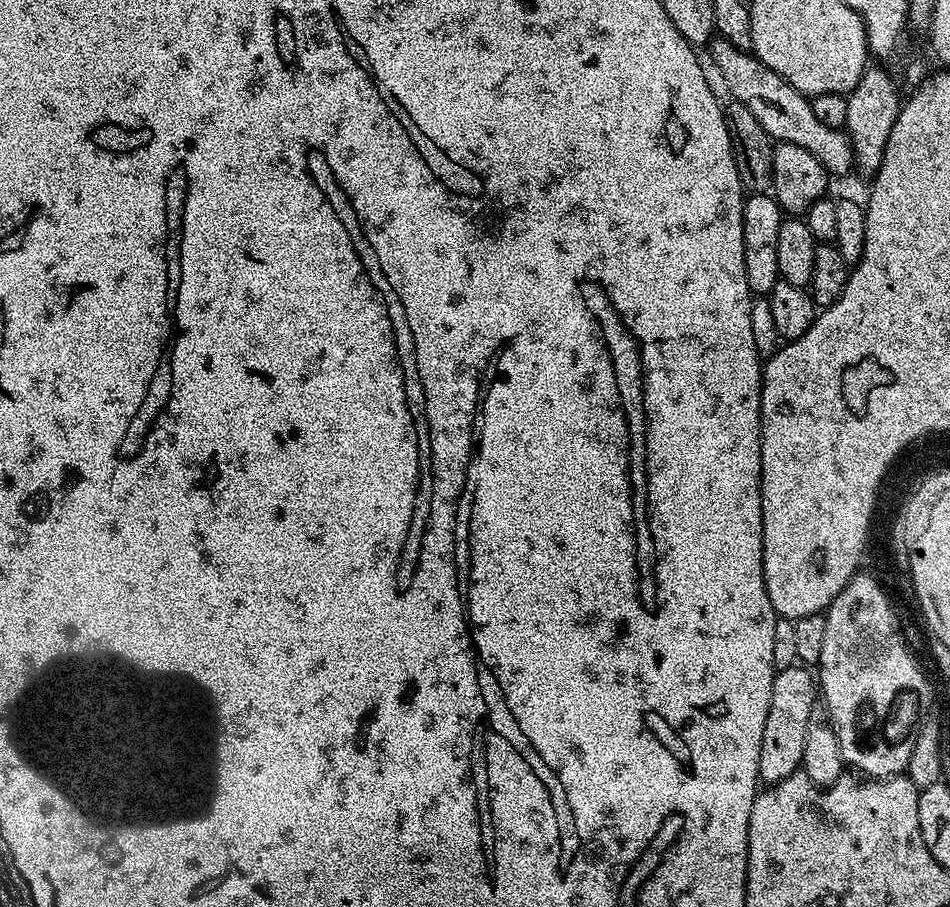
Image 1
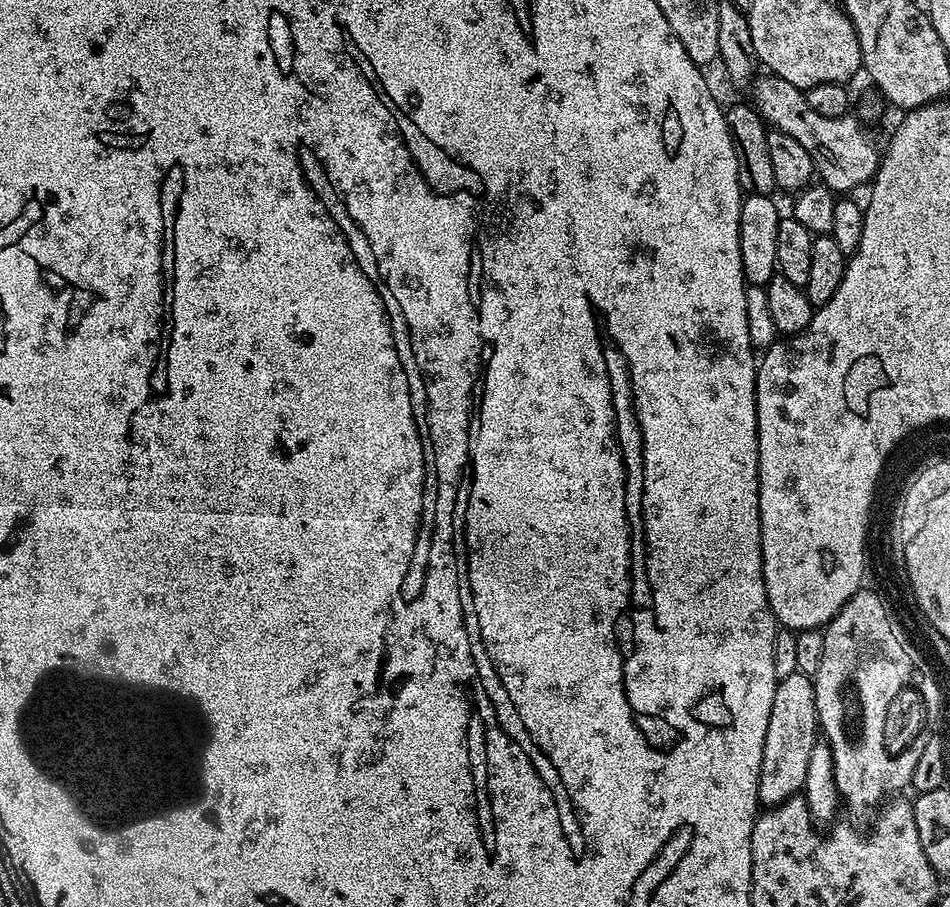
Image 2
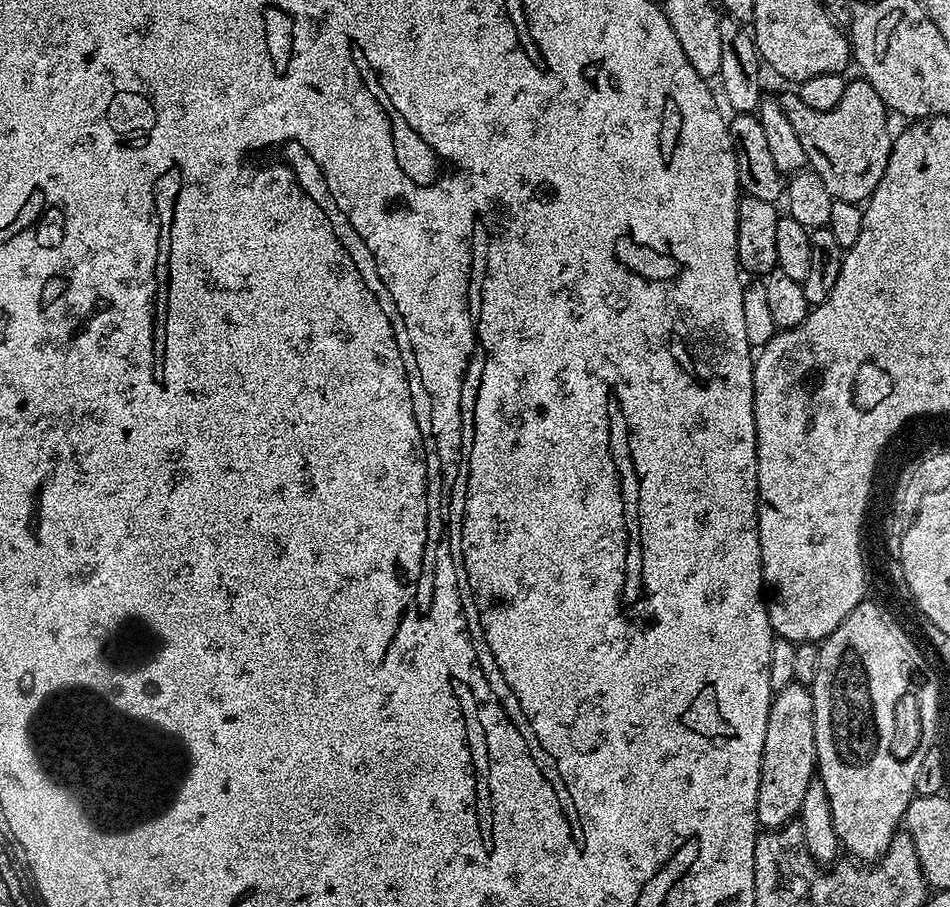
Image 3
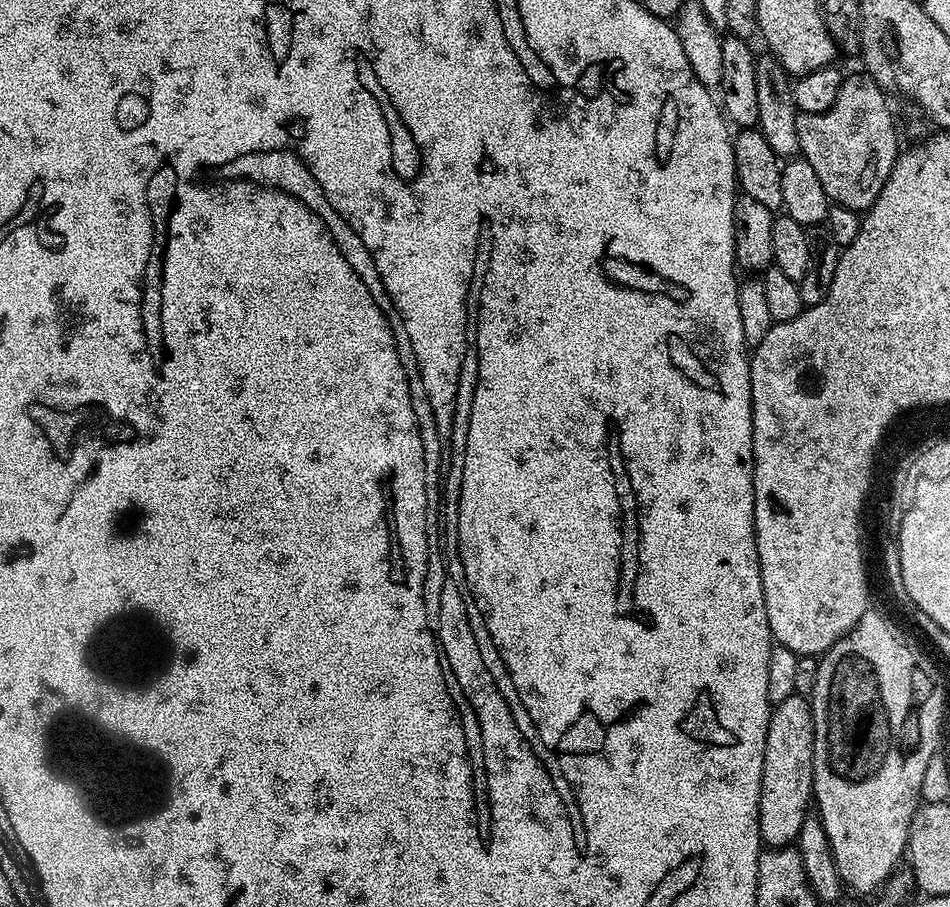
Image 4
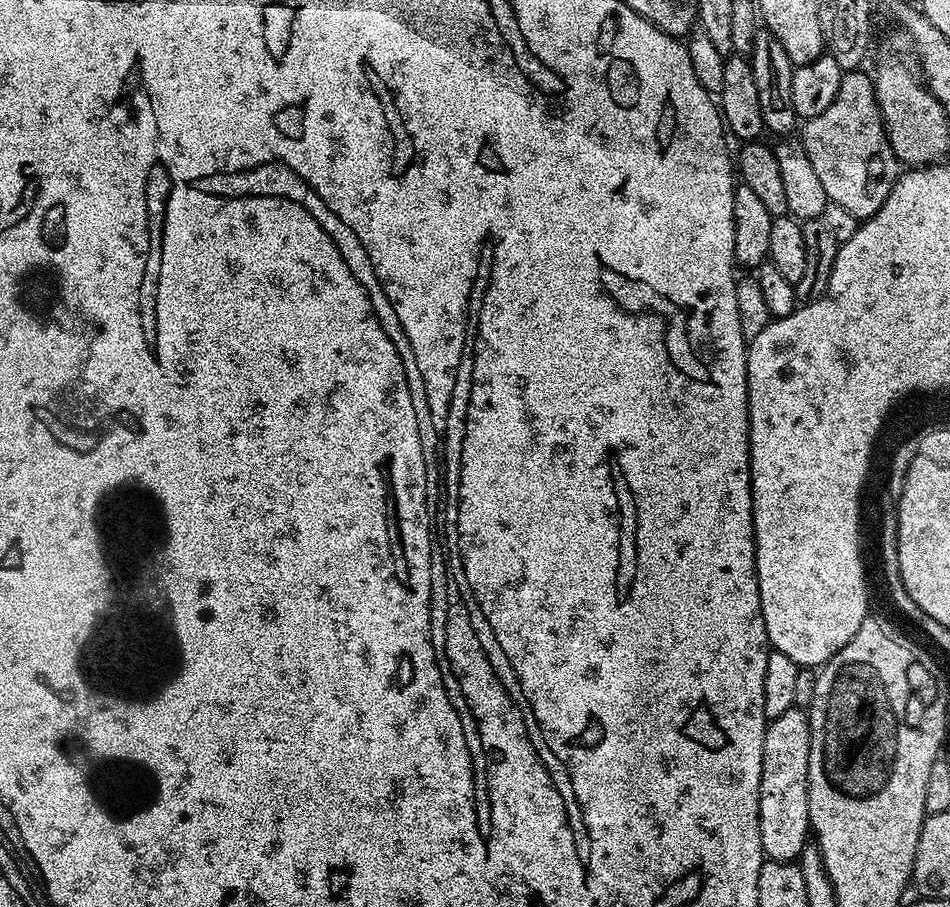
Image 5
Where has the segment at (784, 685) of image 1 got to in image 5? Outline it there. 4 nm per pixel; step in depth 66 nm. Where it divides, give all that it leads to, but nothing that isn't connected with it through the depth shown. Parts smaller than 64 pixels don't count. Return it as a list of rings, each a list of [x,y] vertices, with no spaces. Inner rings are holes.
[[[793,706],[786,710],[786,714],[778,714],[778,718],[768,720],[764,729],[764,741],[762,742],[762,782],[760,783],[760,837],[762,838],[762,850],[765,857],[770,860],[799,861],[804,845],[809,843],[810,829],[808,827],[808,775],[810,774],[810,722],[805,709]]]

